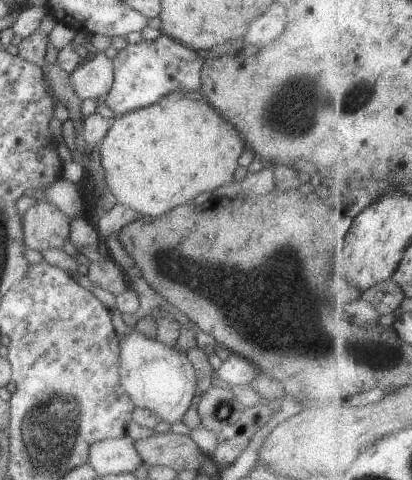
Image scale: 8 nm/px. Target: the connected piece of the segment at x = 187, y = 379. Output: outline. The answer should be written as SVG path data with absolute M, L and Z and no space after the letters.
M135 329L124 337L119 336L119 352L120 381L136 408L149 409L159 415L162 421L166 421L171 425L187 417L186 413L190 409L194 397L199 395L199 392L196 390L197 371L188 359L186 352L164 345L156 339L149 339L141 333L137 333Z

